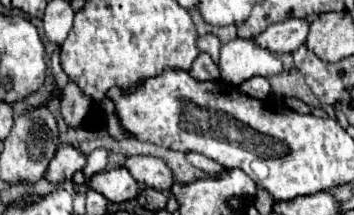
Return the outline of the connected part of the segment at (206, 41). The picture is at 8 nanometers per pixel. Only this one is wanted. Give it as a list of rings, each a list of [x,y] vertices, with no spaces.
[[[206,34],[206,36],[198,36],[198,40],[196,40],[196,46],[202,50],[202,52],[208,52],[210,56],[212,56],[212,60],[214,62],[218,62],[218,52],[220,52],[220,40],[218,40],[218,36],[214,36],[214,34]]]

